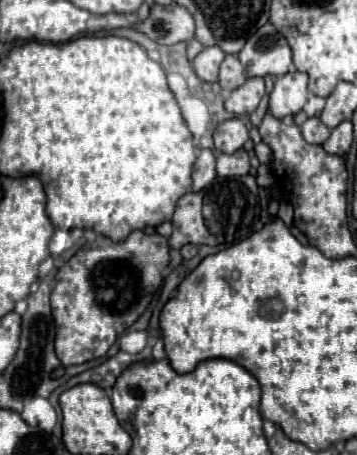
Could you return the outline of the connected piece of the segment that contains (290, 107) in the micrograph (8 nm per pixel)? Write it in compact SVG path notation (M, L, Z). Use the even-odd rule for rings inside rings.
M292 53L290 71L276 79L274 89L270 93L270 113L276 119L284 119L302 111L306 101L308 101L308 75L296 69Z

